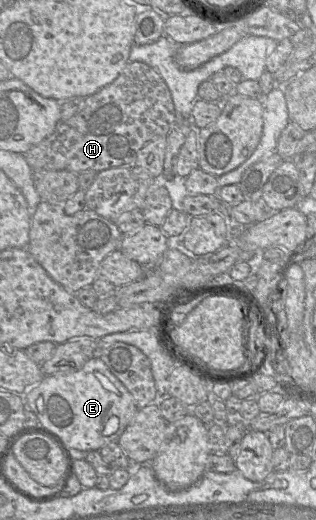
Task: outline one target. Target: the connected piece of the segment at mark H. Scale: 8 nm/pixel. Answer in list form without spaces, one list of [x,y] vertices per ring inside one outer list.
[[[128,62],[112,83],[85,98],[83,108],[78,113],[66,121],[60,121],[50,136],[23,154],[33,170],[101,172],[124,165],[135,165],[139,150],[148,142],[167,136],[175,123],[175,106],[162,76],[146,63]]]

